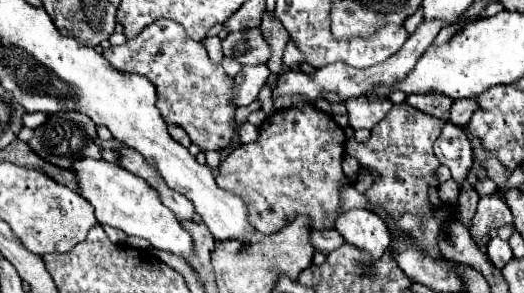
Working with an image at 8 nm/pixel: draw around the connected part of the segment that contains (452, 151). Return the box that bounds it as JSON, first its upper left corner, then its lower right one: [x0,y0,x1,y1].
[435,121,473,183]

